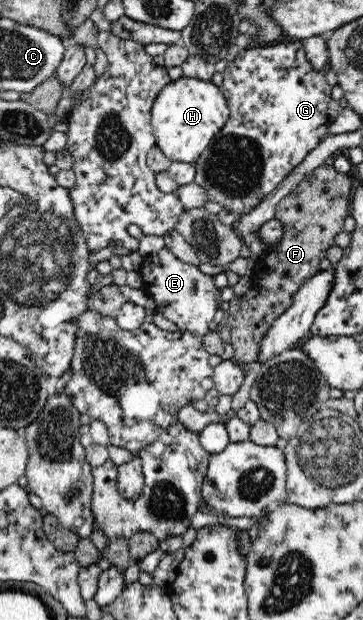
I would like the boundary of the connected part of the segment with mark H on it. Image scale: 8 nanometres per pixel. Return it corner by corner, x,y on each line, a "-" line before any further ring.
183,76
157,93
151,107
150,124
157,147
172,162
195,163
226,124
229,113
226,97
220,87
210,79

